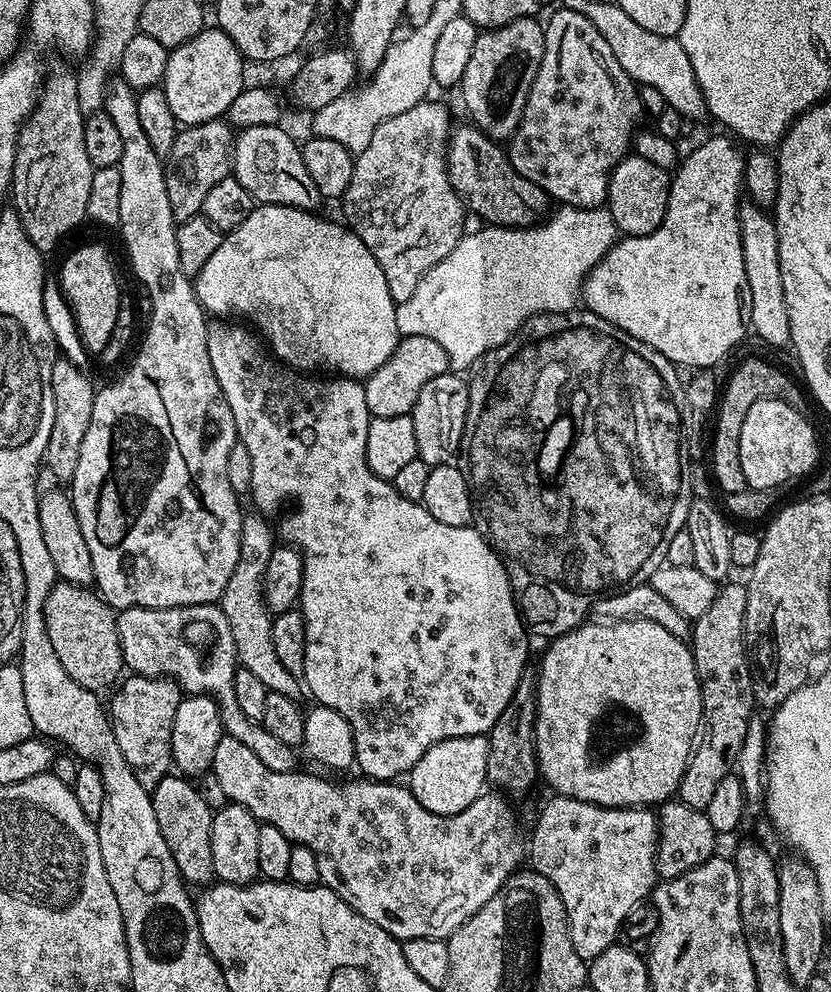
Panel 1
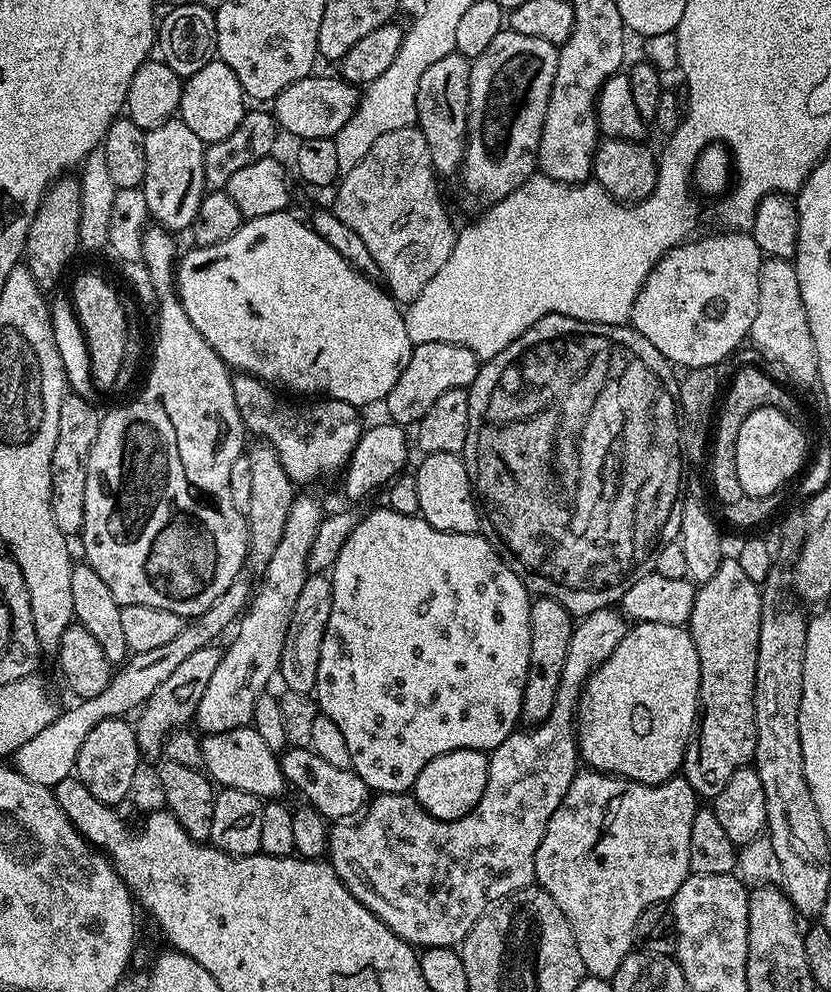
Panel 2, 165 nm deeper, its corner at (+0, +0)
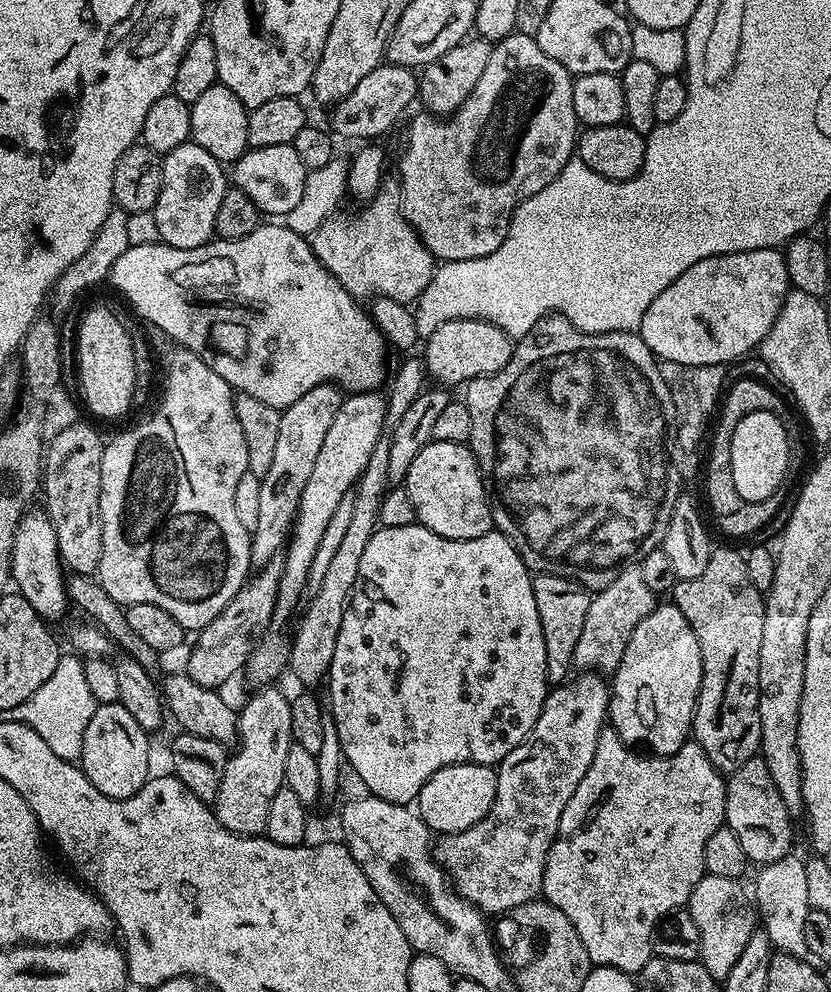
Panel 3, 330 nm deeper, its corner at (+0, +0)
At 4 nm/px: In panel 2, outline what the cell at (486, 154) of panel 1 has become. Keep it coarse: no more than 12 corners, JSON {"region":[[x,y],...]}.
{"region":[[454,51],[418,82],[416,124],[441,177],[468,145],[469,57]]}

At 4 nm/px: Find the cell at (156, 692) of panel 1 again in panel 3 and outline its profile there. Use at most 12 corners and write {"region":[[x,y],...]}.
{"region":[[283,570],[249,575],[199,629],[187,676],[220,690],[271,625]]}

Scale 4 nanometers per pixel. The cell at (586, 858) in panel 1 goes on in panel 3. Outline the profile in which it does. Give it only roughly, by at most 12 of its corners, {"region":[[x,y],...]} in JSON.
{"region":[[611,726],[542,893],[593,965],[639,974],[725,827],[700,744]]}

